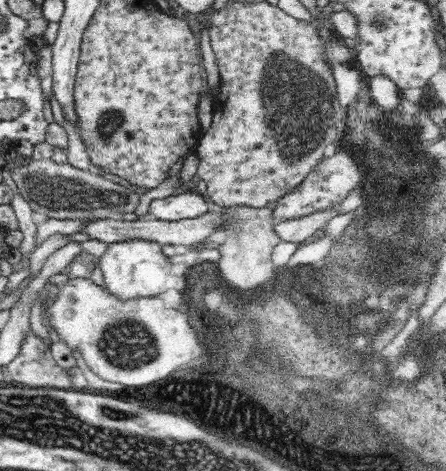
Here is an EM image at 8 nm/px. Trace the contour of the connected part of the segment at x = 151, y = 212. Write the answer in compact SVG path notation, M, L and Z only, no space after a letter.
M197 192L151 199L147 206L147 218L162 222L188 220L202 216L211 207Z

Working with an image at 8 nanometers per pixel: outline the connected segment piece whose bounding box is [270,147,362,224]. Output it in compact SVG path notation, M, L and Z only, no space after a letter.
M339 147L328 155L328 158L304 180L303 184L274 203L274 208L270 210L272 212L270 222L276 224L284 220L298 220L298 218L306 218L318 212L326 212L334 206L338 207L356 188L361 186L361 180L361 172L355 160L351 158L349 152Z

